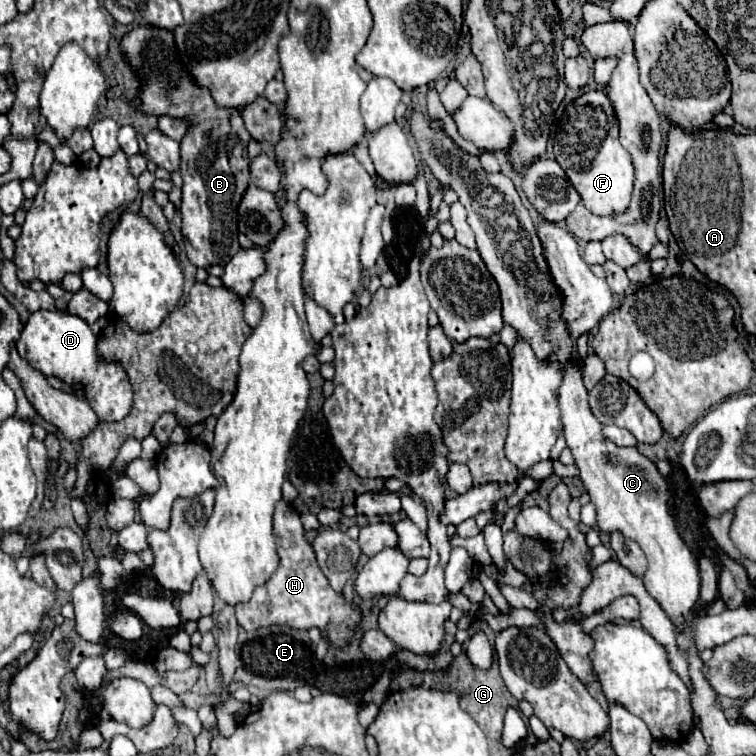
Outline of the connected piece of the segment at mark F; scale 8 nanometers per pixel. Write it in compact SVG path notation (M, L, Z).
M588 91L564 109L554 135L554 153L580 193L582 203L594 215L616 215L626 211L632 195L634 165L630 153L618 141L618 117L604 91Z

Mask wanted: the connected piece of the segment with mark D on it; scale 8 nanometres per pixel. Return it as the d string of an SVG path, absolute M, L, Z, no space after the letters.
M36 311L24 325L16 349L22 359L46 377L58 377L70 387L78 385L100 421L122 421L134 405L134 391L126 369L116 361L104 361L96 353L96 343L98 337L80 317L64 311Z

